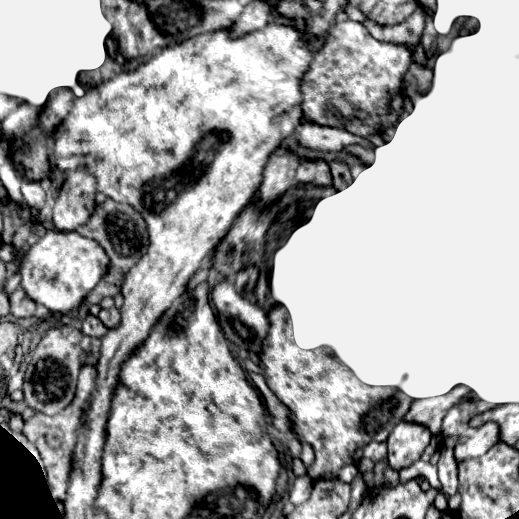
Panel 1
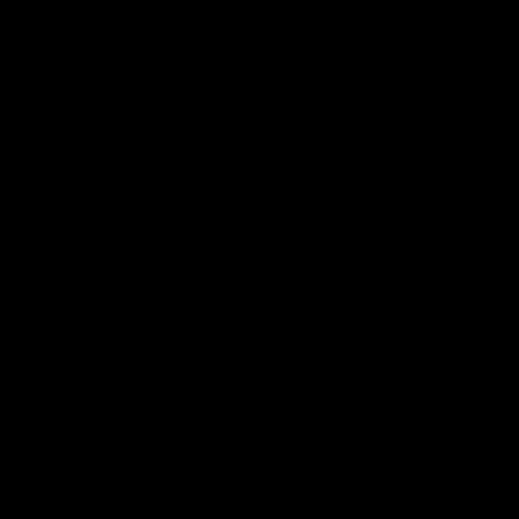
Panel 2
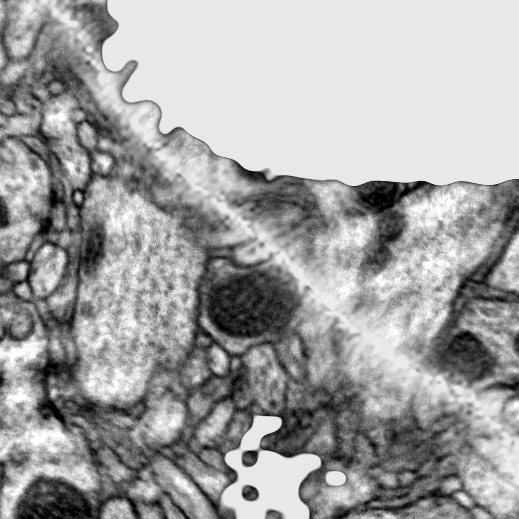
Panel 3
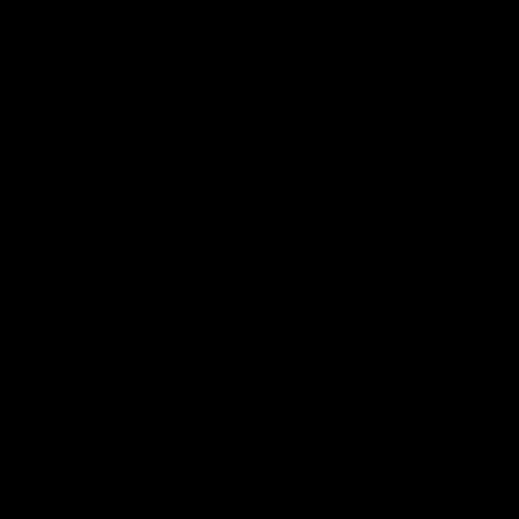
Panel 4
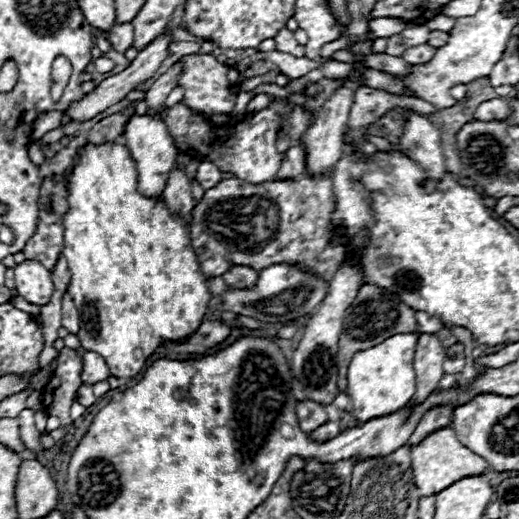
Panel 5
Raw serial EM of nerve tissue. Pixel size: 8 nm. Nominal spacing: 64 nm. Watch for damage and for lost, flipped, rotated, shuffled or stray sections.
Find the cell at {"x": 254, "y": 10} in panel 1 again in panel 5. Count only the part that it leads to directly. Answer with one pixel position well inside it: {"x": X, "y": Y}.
{"x": 422, "y": 142}

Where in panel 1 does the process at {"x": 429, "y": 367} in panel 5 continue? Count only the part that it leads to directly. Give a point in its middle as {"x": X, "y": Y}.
{"x": 74, "y": 204}

